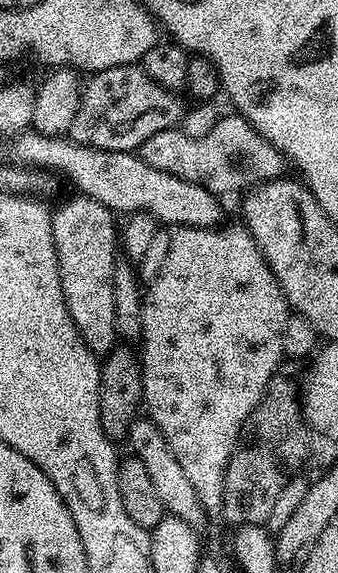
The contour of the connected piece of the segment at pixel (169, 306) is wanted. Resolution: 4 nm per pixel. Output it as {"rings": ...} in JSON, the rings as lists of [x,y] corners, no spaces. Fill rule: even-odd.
{"rings":[[[224,224],[213,229],[189,229],[179,227],[171,233],[169,255],[165,255],[165,263],[161,271],[146,286],[143,298],[143,335],[141,338],[141,360],[143,363],[143,405],[146,416],[165,435],[165,443],[169,443],[169,451],[173,451],[177,463],[185,470],[197,499],[201,499],[201,507],[206,509],[208,518],[215,519],[223,512],[223,496],[225,495],[225,471],[231,458],[231,452],[239,441],[239,432],[243,430],[243,422],[247,420],[257,403],[263,398],[267,384],[280,368],[279,360],[284,360],[283,332],[289,316],[287,297],[283,288],[277,283],[273,271],[267,265],[267,260],[261,255],[253,235],[246,225]]]}

